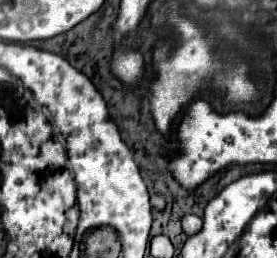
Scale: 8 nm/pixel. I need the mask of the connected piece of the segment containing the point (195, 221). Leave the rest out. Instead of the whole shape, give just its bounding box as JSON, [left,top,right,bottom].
[182,214,202,236]

